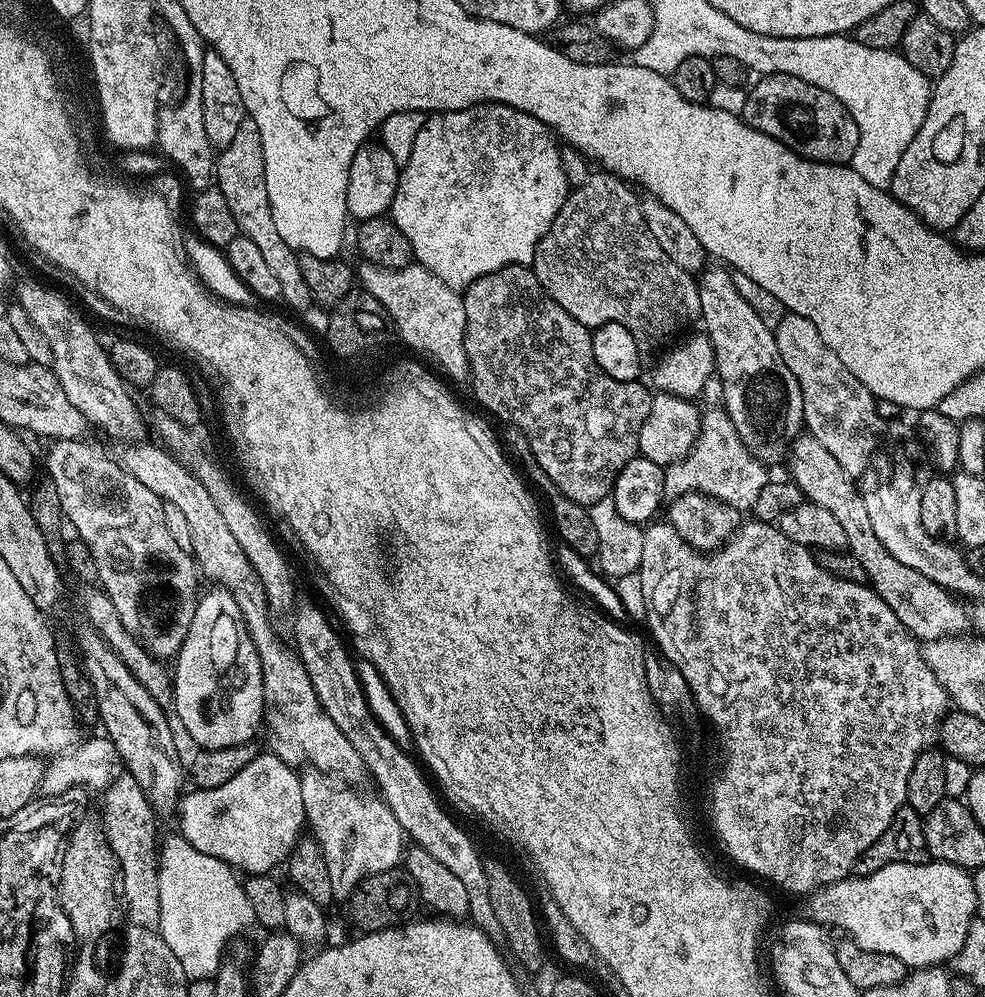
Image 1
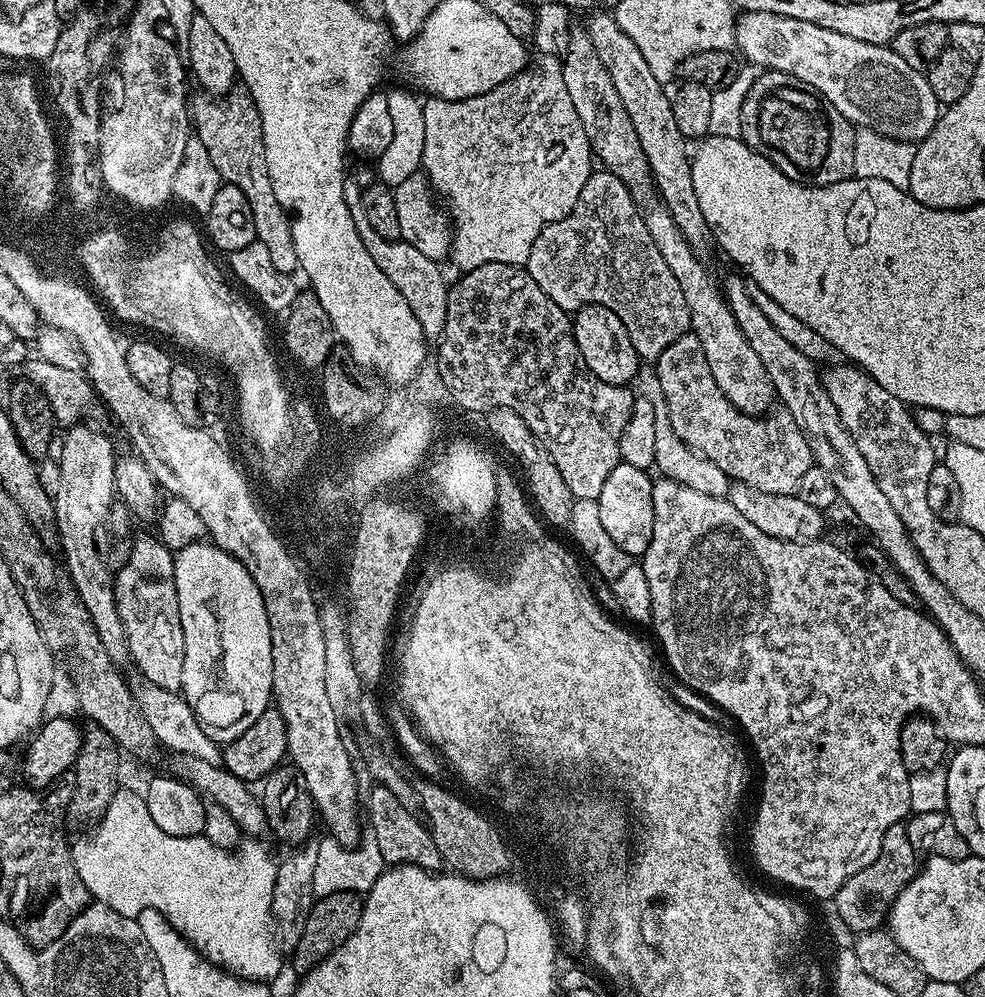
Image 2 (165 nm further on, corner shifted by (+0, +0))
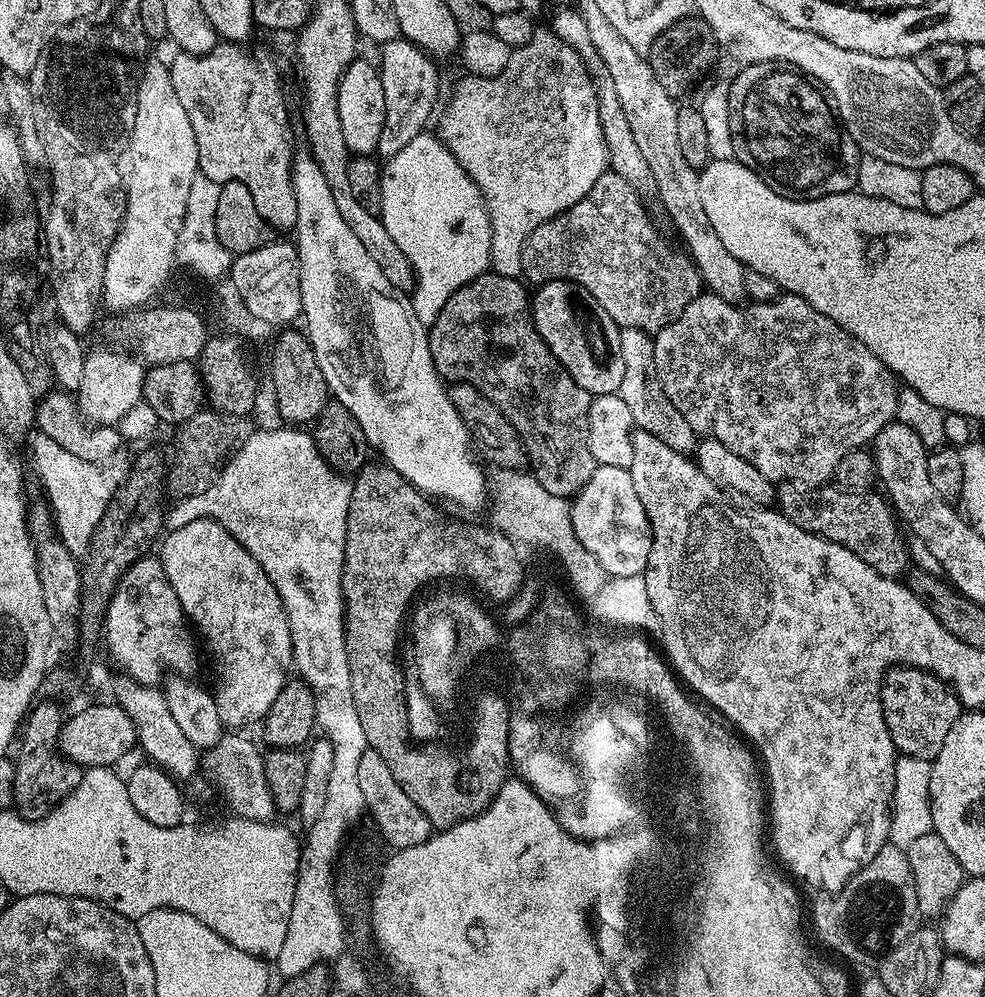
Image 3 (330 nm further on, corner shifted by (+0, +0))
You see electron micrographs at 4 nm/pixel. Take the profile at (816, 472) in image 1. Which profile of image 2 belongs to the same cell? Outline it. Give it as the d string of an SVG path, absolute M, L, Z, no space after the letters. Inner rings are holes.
M662 202L655 203L643 209L646 230L650 230L650 238L654 238L658 254L662 254L674 278L678 278L678 287L686 297L686 306L690 306L691 335L698 338L702 354L706 354L706 366L710 366L710 374L714 374L718 390L730 398L739 412L764 416L777 403L776 391L770 382L770 374L766 374L766 366L762 366L758 354L754 354L750 342L746 342L742 330L738 330L738 322L734 322L734 314L722 295L721 287L708 274L708 268L704 265L707 263L696 255L690 242L686 242L668 207Z

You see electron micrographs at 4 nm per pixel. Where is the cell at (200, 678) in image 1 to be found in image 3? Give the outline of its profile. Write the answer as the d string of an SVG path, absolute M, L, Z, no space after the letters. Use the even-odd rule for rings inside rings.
M205 519L172 528L163 537L158 559L191 627L204 635L213 658L220 660L214 687L218 714L229 729L240 730L243 724L263 721L270 706L274 706L274 698L284 689L284 660L286 664L292 658L292 635L274 582L270 582L259 559L247 548L249 545L233 529L232 533L220 524L219 519Z

